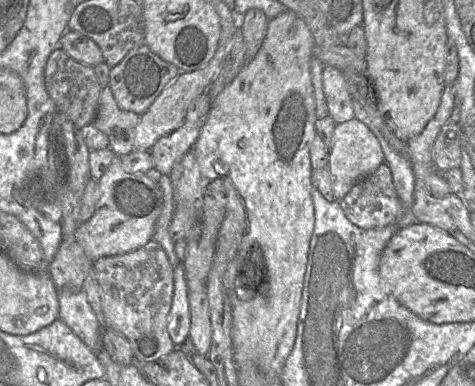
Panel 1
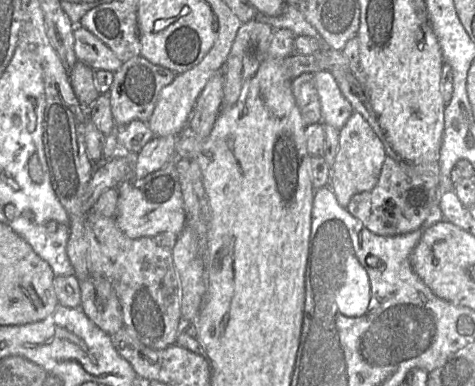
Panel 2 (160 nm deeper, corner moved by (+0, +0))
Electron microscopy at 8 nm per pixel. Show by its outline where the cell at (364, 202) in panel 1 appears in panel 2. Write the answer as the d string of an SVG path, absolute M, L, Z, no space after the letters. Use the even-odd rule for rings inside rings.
M386 155L375 187L354 195L346 209L372 233L397 236L419 229L431 212L437 209L438 201L438 187L428 185L417 174L412 163Z

